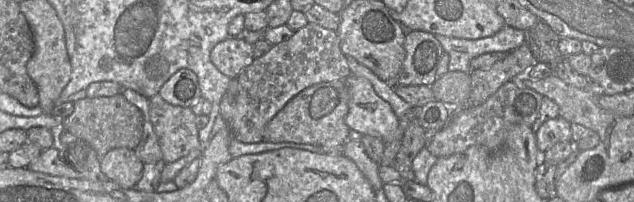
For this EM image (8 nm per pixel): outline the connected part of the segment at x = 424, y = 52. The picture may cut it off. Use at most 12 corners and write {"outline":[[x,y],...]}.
{"outline":[[406,31],[392,85],[431,86],[443,54],[429,32]]}

